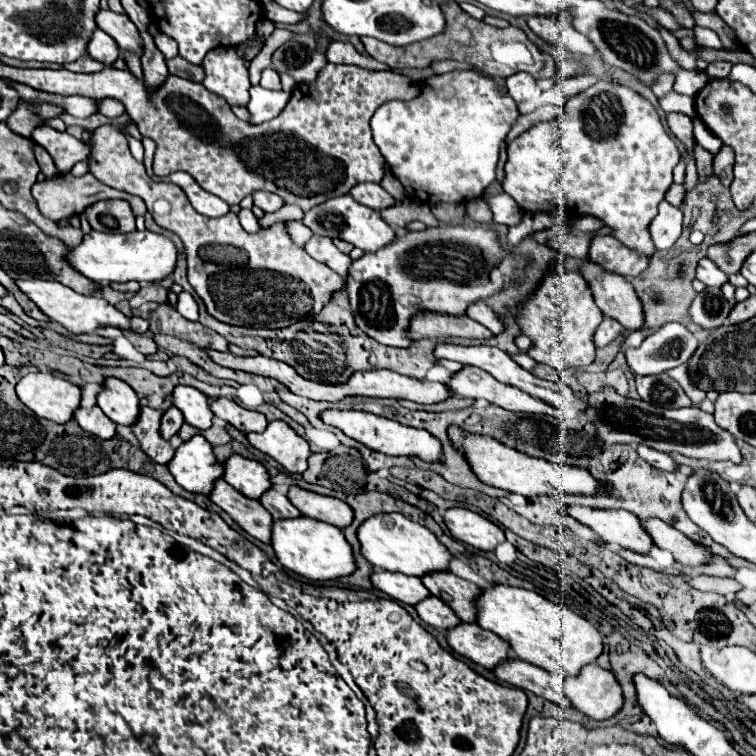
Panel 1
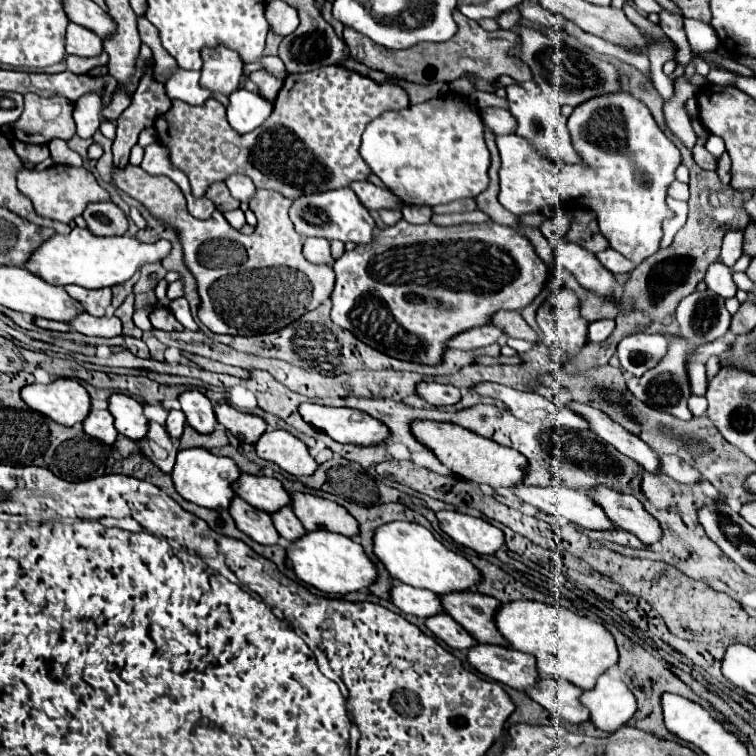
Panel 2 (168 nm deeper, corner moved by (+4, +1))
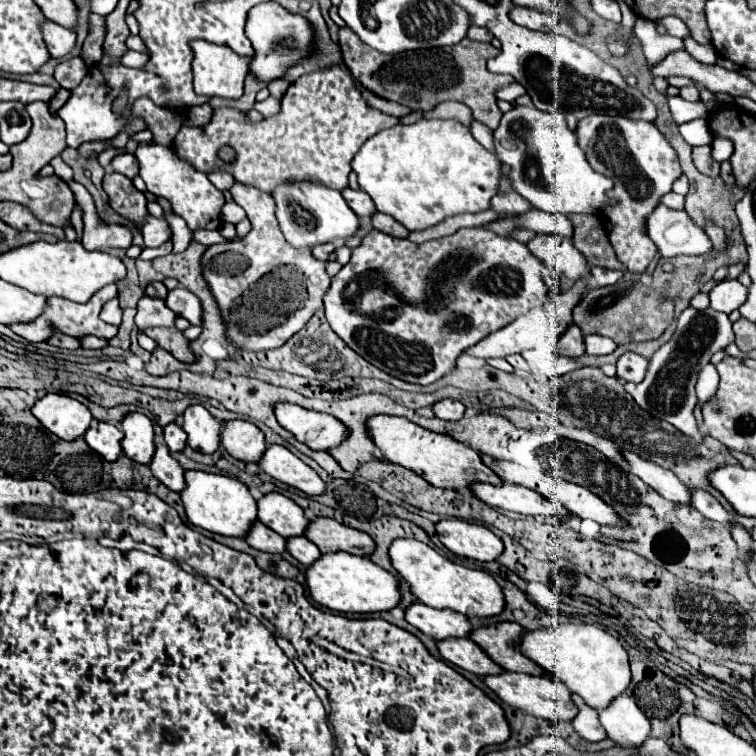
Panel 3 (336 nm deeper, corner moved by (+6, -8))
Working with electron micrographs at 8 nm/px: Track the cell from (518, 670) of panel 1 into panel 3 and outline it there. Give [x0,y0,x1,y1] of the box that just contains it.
[570,695,606,741]

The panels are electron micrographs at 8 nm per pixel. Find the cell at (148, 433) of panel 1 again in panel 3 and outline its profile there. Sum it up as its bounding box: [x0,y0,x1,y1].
[150,443,184,491]

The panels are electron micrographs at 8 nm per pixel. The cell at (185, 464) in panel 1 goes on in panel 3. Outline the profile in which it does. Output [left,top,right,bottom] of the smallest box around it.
[180,469,256,537]

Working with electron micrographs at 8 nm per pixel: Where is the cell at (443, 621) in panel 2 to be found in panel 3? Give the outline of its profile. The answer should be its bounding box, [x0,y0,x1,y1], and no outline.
[436,637,502,677]

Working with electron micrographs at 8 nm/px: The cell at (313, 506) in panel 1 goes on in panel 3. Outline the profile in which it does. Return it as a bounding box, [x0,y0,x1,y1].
[304,517,374,555]

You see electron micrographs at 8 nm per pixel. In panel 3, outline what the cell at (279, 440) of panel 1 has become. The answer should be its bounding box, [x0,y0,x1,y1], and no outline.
[258,445,326,495]

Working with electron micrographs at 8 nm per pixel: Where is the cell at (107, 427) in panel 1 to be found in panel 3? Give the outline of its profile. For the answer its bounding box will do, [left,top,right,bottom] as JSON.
[84,421,122,461]

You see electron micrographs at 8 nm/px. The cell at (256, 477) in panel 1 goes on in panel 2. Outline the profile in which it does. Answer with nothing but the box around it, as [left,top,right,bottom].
[234,474,290,514]

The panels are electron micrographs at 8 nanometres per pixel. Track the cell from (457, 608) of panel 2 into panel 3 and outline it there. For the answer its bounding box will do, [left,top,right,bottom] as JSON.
[470,621,544,673]

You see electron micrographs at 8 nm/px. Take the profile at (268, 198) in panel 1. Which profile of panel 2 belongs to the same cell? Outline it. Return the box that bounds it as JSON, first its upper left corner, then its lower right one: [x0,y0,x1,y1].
[224,174,256,202]

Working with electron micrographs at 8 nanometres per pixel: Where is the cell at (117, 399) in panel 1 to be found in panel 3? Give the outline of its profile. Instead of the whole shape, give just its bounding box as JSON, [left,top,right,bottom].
[120,413,154,463]

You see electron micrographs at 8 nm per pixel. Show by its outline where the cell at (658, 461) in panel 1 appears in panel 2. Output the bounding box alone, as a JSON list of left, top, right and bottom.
[660,456,702,484]

